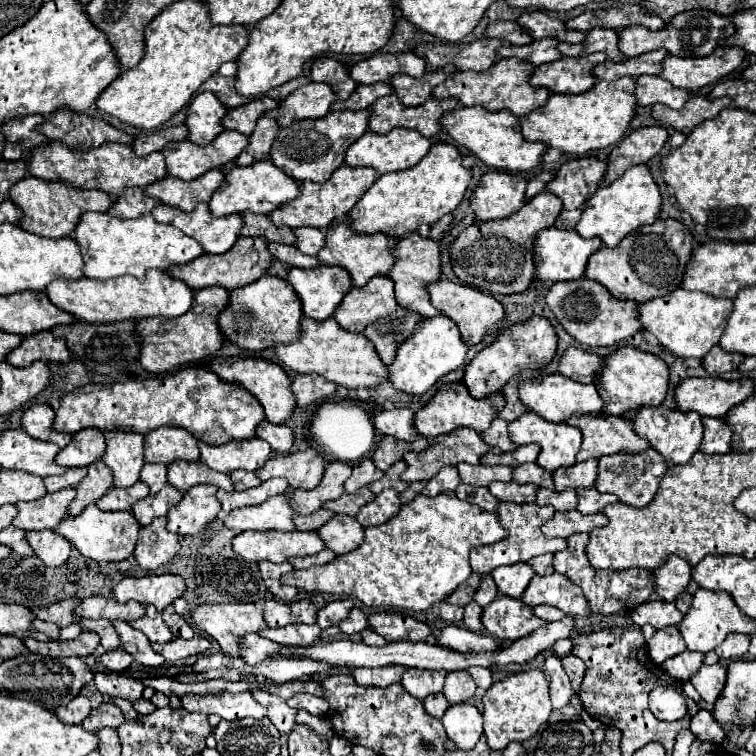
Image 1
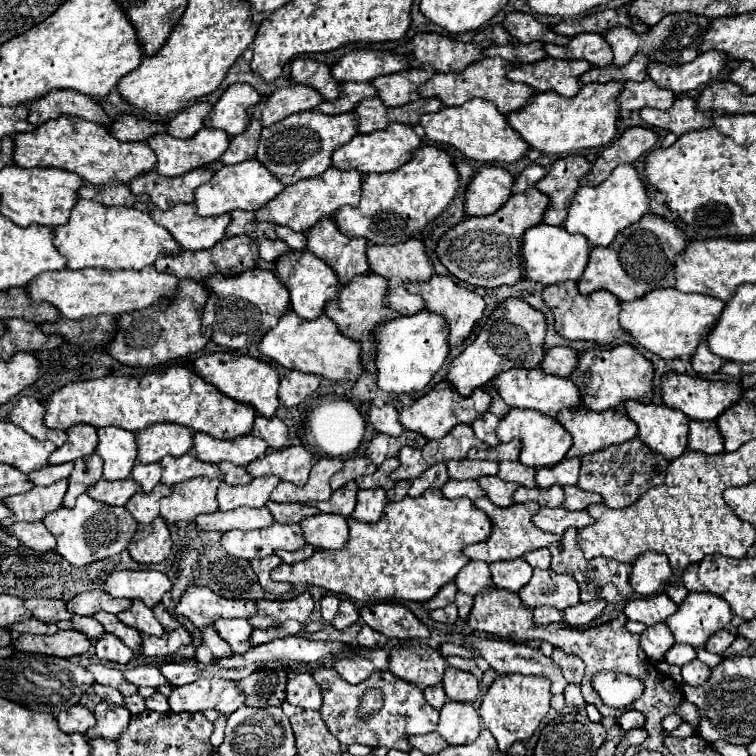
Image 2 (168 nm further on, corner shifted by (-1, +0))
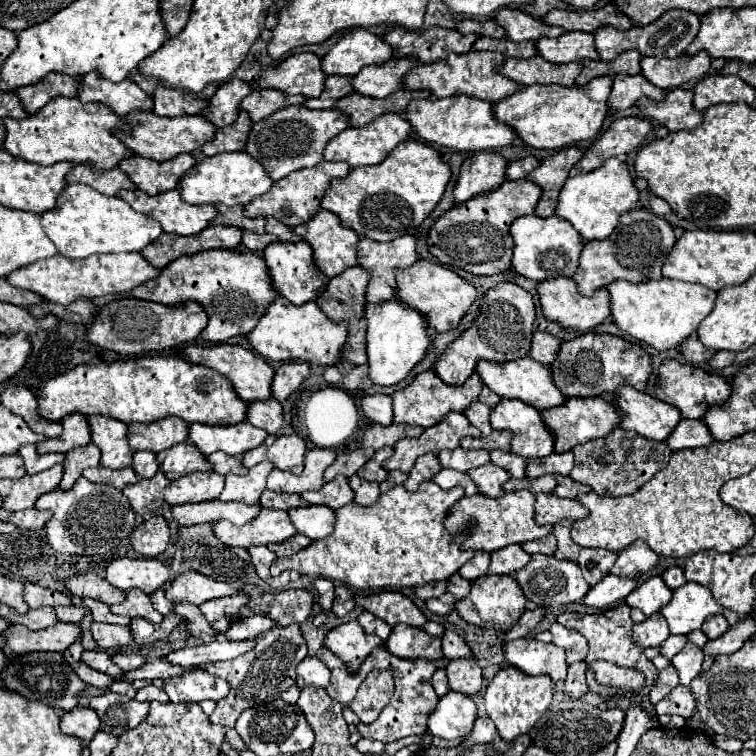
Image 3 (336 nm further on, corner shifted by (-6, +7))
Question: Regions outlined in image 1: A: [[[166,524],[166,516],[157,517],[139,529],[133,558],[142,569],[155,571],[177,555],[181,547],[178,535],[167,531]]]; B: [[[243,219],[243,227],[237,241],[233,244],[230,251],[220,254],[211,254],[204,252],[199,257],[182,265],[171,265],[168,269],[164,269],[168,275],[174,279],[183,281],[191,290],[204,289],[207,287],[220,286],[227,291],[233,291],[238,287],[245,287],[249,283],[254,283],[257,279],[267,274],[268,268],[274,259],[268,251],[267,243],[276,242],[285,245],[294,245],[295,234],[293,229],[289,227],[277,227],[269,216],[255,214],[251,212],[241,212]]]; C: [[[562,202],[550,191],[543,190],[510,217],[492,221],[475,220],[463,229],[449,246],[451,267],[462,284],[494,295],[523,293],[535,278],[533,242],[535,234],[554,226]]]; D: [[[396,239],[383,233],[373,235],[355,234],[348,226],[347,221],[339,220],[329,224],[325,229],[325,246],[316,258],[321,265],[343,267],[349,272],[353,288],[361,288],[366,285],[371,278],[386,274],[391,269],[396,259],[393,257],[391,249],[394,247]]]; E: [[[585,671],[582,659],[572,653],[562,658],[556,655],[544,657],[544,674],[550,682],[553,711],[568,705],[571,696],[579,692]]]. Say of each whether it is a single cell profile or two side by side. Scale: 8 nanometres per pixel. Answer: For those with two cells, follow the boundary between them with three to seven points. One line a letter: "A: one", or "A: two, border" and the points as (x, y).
A: one
B: two, border (241, 235), (262, 236), (268, 241)
C: one
D: one
E: two, border (561, 658), (562, 668), (567, 675), (570, 686), (575, 692)

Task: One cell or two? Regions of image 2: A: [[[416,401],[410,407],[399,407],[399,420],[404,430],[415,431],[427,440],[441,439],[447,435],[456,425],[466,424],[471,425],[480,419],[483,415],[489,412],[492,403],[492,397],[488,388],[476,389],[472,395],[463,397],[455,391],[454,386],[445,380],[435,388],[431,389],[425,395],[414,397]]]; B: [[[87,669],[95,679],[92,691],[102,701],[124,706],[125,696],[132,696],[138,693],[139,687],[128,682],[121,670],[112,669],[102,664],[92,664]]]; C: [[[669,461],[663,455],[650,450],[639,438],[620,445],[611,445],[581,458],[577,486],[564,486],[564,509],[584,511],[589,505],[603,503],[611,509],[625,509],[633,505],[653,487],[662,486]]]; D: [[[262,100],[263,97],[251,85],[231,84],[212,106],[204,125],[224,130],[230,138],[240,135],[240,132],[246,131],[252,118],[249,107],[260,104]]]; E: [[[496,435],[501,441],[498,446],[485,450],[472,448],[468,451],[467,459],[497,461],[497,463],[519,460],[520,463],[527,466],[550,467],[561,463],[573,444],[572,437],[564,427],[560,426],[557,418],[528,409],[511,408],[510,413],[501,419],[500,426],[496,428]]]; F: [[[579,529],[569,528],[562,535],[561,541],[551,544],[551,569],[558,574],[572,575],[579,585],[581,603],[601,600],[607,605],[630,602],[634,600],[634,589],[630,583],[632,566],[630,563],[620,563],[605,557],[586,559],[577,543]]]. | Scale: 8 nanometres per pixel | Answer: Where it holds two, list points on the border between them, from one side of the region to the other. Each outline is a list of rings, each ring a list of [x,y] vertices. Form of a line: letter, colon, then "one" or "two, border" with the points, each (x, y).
A: one
B: two, border (94, 682), (111, 686), (124, 696)
C: two, border (577, 486), (588, 491), (597, 492), (603, 502)
D: one
E: two, border (501, 442), (517, 438), (521, 442), (519, 459)
F: one

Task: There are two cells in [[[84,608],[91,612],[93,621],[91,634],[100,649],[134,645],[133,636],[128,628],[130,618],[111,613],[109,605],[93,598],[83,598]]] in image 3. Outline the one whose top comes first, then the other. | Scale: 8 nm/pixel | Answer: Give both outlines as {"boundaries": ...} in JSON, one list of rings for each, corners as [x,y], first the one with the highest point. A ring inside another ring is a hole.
{"boundaries":[[[[83,598],[84,608],[91,612],[94,622],[106,623],[106,624],[119,624],[128,626],[130,618],[126,616],[118,616],[111,613],[109,605],[93,598]]],[[[92,622],[90,631],[100,649],[115,648],[117,650],[120,647],[135,644],[128,626]]]]}

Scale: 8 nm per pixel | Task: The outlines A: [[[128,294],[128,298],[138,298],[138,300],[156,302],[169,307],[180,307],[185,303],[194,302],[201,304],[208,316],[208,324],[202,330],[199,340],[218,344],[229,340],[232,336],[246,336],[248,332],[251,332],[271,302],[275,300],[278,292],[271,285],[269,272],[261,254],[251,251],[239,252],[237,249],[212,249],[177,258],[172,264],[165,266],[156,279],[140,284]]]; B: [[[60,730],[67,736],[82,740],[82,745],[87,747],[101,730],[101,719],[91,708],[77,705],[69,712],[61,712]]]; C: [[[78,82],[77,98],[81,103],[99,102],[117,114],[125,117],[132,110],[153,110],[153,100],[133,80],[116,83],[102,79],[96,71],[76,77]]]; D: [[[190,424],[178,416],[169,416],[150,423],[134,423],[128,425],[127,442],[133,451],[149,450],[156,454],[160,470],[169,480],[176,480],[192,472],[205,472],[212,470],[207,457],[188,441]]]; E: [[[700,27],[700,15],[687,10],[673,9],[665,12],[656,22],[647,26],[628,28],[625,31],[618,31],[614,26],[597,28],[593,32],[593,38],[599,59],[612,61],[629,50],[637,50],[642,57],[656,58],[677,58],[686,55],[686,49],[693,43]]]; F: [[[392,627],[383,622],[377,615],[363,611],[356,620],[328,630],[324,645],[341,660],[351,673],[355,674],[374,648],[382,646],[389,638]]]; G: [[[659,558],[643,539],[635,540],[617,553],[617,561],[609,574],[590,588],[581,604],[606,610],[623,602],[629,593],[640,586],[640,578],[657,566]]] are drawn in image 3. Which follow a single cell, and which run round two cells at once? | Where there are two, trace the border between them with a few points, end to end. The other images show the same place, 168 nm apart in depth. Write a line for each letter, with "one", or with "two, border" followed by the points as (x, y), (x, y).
A: one
B: one
C: one
D: two, border (187, 441), (180, 441), (171, 447), (161, 450), (156, 455)
E: one
F: two, border (356, 618), (357, 622), (368, 633), (373, 633), (383, 643)
G: two, border (609, 574), (623, 575), (626, 578), (639, 578)

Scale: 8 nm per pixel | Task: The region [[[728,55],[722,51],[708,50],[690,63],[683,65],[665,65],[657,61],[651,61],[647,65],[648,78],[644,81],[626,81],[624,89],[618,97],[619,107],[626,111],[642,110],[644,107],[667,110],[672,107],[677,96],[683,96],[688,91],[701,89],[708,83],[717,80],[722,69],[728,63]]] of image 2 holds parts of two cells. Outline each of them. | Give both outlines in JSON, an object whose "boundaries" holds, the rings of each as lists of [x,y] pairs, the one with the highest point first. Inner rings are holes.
{"boundaries":[[[[708,50],[683,65],[665,65],[651,61],[647,65],[648,78],[657,86],[674,91],[676,96],[683,96],[688,91],[701,89],[717,80],[728,60],[726,53]]],[[[652,79],[644,81],[626,81],[618,97],[619,107],[626,111],[642,110],[644,107],[667,110],[676,101],[672,90],[657,86]]]]}

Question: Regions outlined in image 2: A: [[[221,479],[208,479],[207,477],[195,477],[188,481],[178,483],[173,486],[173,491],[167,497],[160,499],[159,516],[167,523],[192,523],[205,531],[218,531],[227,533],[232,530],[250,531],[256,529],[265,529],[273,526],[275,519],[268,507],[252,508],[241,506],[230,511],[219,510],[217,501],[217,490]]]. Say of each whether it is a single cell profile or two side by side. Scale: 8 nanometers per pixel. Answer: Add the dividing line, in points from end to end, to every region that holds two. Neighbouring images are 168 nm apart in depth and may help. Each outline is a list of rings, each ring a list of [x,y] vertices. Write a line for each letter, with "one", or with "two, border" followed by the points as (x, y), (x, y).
A: two, border (218, 510), (200, 513), (193, 520), (194, 523)

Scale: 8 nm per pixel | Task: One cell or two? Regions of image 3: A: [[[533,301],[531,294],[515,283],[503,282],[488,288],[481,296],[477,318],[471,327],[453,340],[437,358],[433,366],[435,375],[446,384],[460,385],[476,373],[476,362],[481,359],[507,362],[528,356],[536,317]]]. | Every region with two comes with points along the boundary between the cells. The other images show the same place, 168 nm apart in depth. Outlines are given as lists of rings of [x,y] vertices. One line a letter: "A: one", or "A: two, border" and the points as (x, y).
A: one

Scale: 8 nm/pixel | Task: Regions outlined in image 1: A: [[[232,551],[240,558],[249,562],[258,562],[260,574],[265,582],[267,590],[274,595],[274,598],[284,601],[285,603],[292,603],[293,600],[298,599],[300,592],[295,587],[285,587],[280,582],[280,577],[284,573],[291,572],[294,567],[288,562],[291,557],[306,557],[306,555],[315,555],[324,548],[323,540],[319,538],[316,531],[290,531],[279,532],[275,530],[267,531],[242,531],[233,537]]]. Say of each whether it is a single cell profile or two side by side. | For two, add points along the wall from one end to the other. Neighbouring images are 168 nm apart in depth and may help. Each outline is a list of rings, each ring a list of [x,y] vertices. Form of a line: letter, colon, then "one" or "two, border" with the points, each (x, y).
A: two, border (257, 561), (263, 559), (278, 563), (284, 560), (287, 561)

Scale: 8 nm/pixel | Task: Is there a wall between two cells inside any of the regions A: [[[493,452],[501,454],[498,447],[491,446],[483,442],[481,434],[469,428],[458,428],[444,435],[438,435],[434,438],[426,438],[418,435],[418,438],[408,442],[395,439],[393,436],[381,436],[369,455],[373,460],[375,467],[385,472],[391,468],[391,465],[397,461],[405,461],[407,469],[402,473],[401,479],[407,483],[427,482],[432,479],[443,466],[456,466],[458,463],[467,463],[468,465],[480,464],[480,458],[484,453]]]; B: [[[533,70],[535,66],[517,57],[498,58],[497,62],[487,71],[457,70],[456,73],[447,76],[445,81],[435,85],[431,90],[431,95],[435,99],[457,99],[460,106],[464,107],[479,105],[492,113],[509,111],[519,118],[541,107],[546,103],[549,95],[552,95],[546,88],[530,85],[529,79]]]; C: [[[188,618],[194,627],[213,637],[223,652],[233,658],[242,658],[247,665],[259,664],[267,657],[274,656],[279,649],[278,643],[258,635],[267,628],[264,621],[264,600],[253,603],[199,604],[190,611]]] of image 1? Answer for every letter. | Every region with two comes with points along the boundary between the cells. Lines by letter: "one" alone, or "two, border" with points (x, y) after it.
A: two, border (429, 439), (429, 444), (423, 450), (420, 452), (407, 451), (402, 456), (402, 459)
B: one
C: two, border (258, 633), (255, 631), (245, 632), (238, 638), (238, 655), (240, 657)

